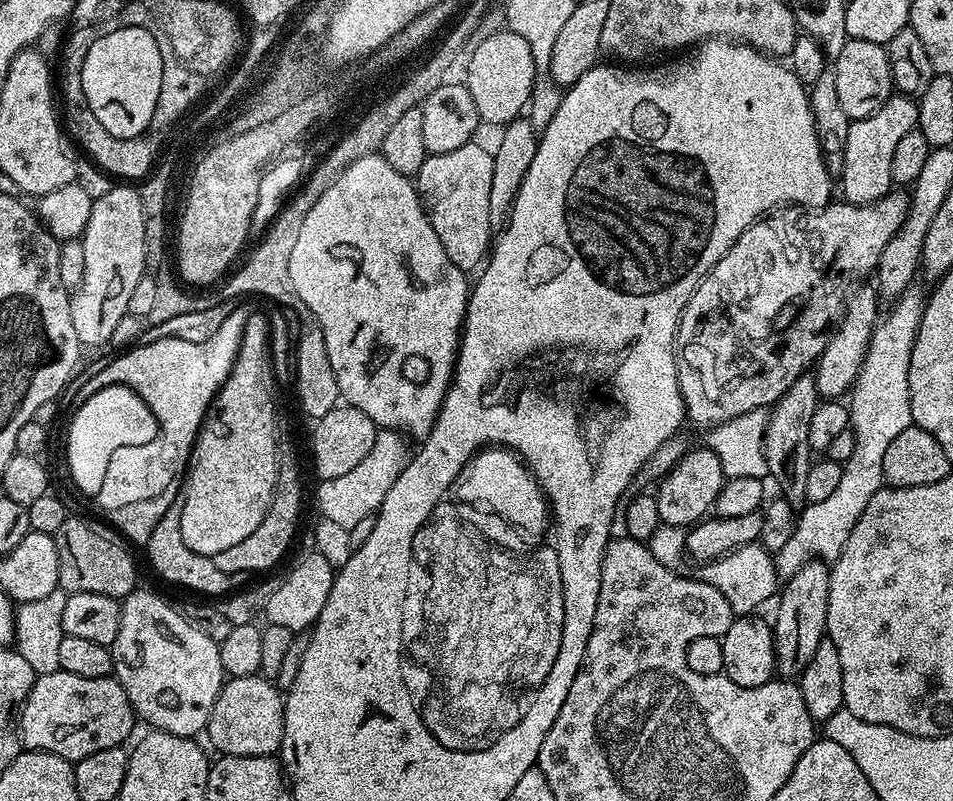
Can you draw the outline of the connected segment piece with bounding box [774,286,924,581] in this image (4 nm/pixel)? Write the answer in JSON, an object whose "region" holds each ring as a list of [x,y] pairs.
{"region":[[[909,286],[895,297],[892,309],[883,313],[868,343],[858,378],[850,393],[850,429],[854,434],[854,452],[843,463],[842,478],[838,486],[823,502],[805,503],[796,517],[796,529],[790,534],[786,546],[774,554],[776,574],[781,581],[789,580],[806,562],[823,560],[835,562],[846,546],[846,538],[854,530],[866,502],[874,498],[879,488],[885,487],[882,474],[882,457],[886,446],[902,434],[902,430],[913,427],[910,406],[910,354],[918,334],[920,319],[924,313],[922,296]]]}

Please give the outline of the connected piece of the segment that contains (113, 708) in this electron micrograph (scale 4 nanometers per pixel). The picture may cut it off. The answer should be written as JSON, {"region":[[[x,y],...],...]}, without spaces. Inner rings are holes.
{"region":[[[57,671],[45,676],[37,675],[32,683],[30,694],[18,709],[18,735],[25,749],[58,754],[63,760],[75,762],[90,754],[98,754],[98,750],[121,747],[125,743],[124,739],[132,732],[132,720],[134,721],[134,713],[130,698],[112,676],[82,678],[79,674]]]}

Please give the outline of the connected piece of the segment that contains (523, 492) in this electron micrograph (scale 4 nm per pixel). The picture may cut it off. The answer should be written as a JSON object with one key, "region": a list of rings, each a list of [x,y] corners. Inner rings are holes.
{"region":[[[488,446],[476,453],[452,483],[452,495],[463,504],[483,506],[508,524],[524,524],[532,532],[548,531],[550,509],[540,483],[515,452],[503,446]]]}

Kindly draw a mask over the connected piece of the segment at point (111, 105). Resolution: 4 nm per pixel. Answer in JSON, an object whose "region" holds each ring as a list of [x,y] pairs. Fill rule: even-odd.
{"region":[[[142,27],[117,30],[106,38],[98,38],[86,54],[80,81],[94,118],[114,138],[135,140],[149,131],[154,110],[160,105],[162,54],[158,42]]]}

